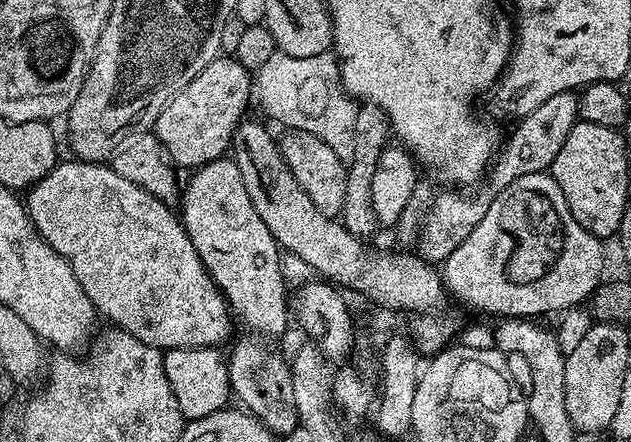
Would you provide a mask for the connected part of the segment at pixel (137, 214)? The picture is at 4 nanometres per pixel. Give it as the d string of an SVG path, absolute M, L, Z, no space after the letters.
M58 161L57 167L50 174L43 176L43 180L39 180L34 186L29 187L27 191L27 209L33 227L41 233L43 240L47 244L51 244L51 248L55 248L55 252L59 252L59 256L63 256L67 260L67 264L71 264L79 284L83 284L83 292L87 292L87 296L93 301L93 308L98 315L105 317L106 314L113 321L110 323L116 329L126 330L128 334L135 336L137 340L143 340L143 344L151 344L162 352L174 350L175 348L199 348L200 346L217 348L222 345L220 342L227 341L226 343L228 343L230 341L229 333L235 330L235 319L228 302L225 301L221 294L221 289L215 285L213 277L209 274L209 269L205 267L199 252L195 250L195 244L191 244L191 240L181 224L180 217L174 211L172 214L165 207L168 205L162 199L157 198L143 188L139 188L139 184L131 184L131 180L119 176L119 172L115 172L112 165L100 162L72 161Z

